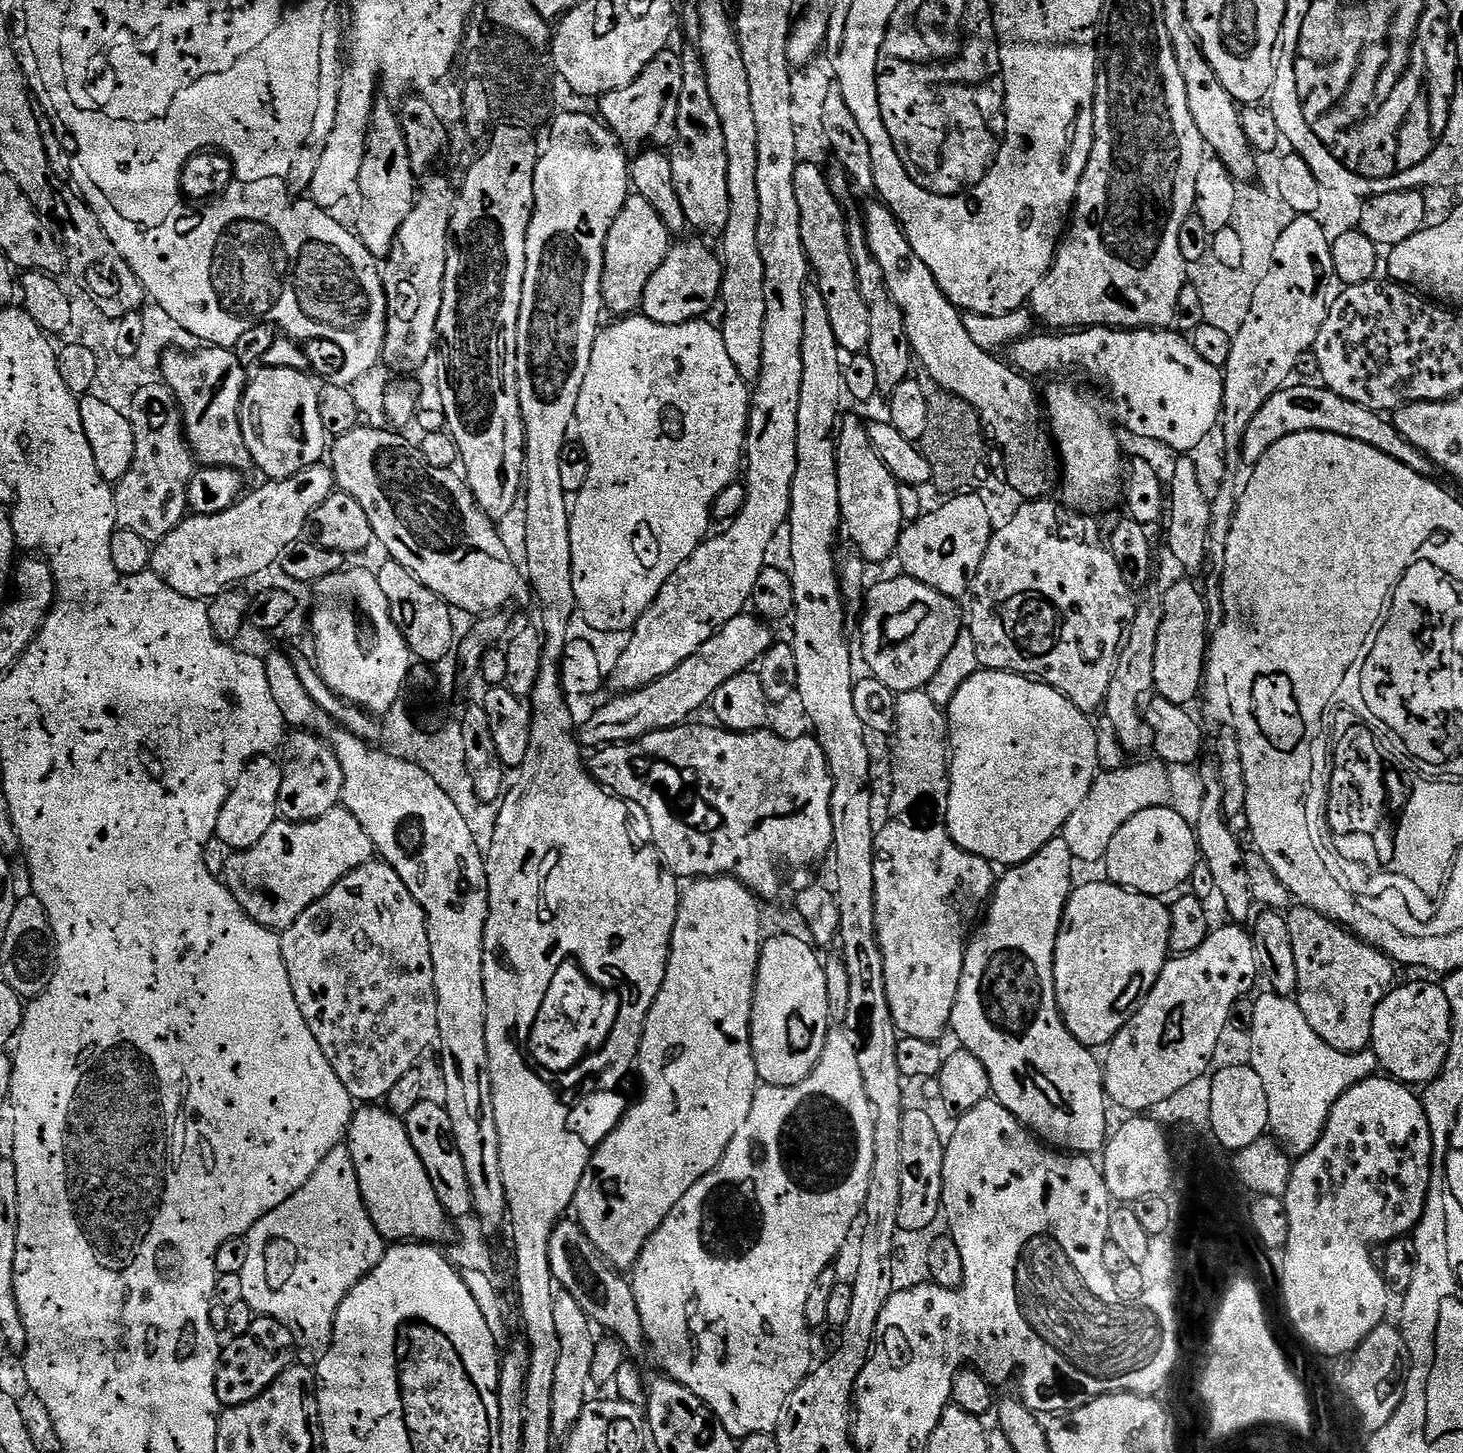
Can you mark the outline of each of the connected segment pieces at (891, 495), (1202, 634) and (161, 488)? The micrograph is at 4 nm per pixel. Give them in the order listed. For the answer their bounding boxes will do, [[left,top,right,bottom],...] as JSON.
[[836,415,906,565],[1154,580,1210,705],[114,382,194,542]]

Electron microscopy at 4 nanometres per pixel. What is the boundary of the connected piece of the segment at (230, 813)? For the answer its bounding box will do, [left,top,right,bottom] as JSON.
[215,754,283,850]

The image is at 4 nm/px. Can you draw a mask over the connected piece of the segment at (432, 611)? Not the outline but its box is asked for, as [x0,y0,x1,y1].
[376,558,458,662]

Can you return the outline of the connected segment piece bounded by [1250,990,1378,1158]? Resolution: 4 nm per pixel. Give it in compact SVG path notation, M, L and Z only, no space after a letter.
M1264 990L1261 996L1255 997L1253 1024L1250 1027L1252 1036L1251 1066L1262 1078L1262 1086L1266 1086L1266 1102L1268 1103L1268 1127L1277 1144L1288 1153L1289 1157L1299 1158L1306 1155L1316 1144L1324 1132L1332 1105L1347 1090L1353 1088L1360 1080L1367 1080L1377 1071L1376 1055L1370 1050L1362 1052L1343 1052L1330 1046L1306 1022L1306 1014L1299 1003L1287 995Z

